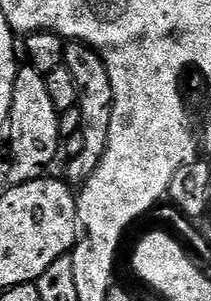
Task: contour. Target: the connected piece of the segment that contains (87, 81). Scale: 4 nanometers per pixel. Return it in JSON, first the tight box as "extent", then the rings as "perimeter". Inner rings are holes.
{"extent":[62,42,114,186],"perimeter":[[[68,42],[64,45],[64,67],[70,70],[74,78],[74,86],[78,86],[78,107],[80,110],[80,129],[82,150],[67,161],[68,169],[62,173],[63,179],[72,186],[83,186],[98,170],[98,162],[102,162],[102,154],[108,149],[110,138],[110,118],[114,114],[114,86],[110,86],[110,74],[106,70],[106,62],[89,44]]]}

